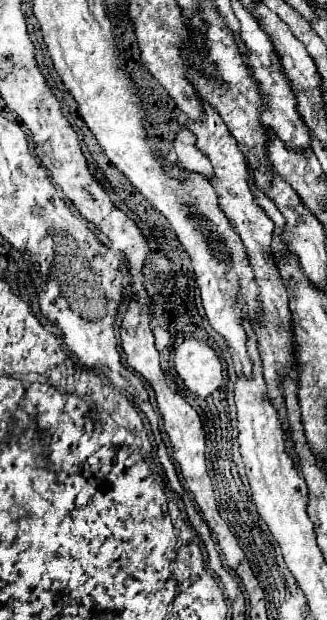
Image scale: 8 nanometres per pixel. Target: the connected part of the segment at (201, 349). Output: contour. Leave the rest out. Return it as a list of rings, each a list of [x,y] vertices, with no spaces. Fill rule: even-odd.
[[[184,340],[174,352],[174,370],[186,388],[200,398],[210,396],[222,384],[222,364],[216,352],[202,340]]]

